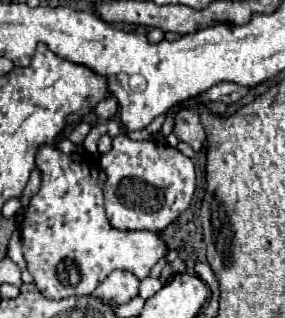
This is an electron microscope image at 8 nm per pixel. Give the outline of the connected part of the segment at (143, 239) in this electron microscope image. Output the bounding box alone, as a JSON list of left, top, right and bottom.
[20,134,168,300]

